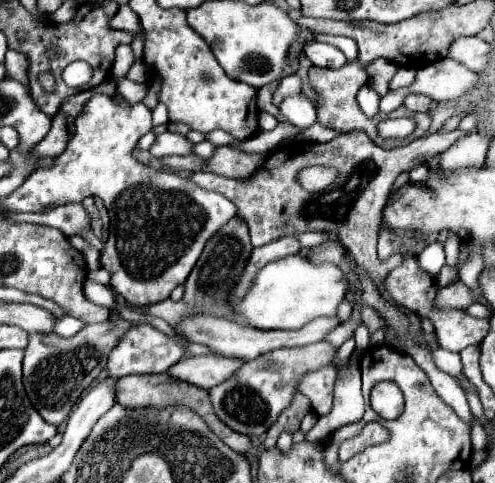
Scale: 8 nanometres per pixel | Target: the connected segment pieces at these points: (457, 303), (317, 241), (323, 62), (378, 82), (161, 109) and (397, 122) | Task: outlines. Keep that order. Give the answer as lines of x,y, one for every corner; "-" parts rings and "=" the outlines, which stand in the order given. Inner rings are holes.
457,282
453,286
447,286
443,290
437,292
435,298
435,306
437,308
459,308
465,310
471,302
479,302
479,294
473,292
471,288
467,288
463,282
=
304,232
301,234
294,235
299,242
301,242
302,247
315,247
321,245
326,241
326,236
318,232
=
313,42
305,48
305,56
315,64
315,66
327,66
327,68
341,68
347,58
345,54
329,44
321,44
321,42
=
375,60
367,64
367,76
369,76
369,86
379,94
385,96
389,90
389,82
393,74
397,72
397,66
389,60
=
159,102
159,104
157,104
157,108
154,108
152,110
152,122
153,122
153,127
168,122
167,106
165,106
163,102
=
387,119
387,124
385,122
379,124
379,134
383,138
403,138
403,136
409,136
413,128
415,128
413,119

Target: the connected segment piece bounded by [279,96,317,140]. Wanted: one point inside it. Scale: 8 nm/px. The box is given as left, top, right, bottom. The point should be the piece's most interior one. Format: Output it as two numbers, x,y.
299,111

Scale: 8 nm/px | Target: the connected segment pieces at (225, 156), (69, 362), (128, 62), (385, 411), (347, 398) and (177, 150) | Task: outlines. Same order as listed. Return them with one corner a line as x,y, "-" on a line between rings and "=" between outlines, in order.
217,146
213,156
205,160
205,170
227,178
247,178
263,158
263,154
243,154
231,146
=
105,320
99,324
87,324
71,338
61,338
57,334
31,334
23,360
23,384
37,412
47,422
59,426
69,416
81,392
89,388
89,384
105,368
109,352
133,326
137,326
137,322
=
125,44
119,46
115,54
117,54
117,58
113,64
113,76
115,76
115,80
123,80
135,62
135,54
133,54
131,46
125,46
=
379,382
371,392
371,408
385,420
397,418
403,412
403,392
395,382
=
351,360
351,364
341,370
341,376
335,384
333,410
327,416
319,418
315,428
307,434
307,440
321,442
341,426
359,422
363,414
365,414
365,402
361,394
361,372
359,366
=
167,130
167,132
163,132
163,134
159,134
159,136
155,138
155,142
153,142
153,146
151,146
151,154
153,154
155,158
173,156
173,154
177,154
177,156
187,156
187,154
191,154
191,148
193,148
193,144
191,144
185,136

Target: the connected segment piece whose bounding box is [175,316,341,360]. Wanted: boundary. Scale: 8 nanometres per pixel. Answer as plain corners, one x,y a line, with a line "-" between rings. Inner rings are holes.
189,316
187,320
183,320
183,324
179,324
175,328
177,334
185,336
189,342
197,342
203,344
207,348
211,348
215,354
223,354
223,356
233,356
233,358
243,358
243,360
253,360
265,352
277,350
277,348
293,348
293,346
305,346
311,342
321,342
333,328
337,328
341,324
341,320
337,316
333,318
315,318
313,322
305,324
299,330
255,330
243,324
237,324
233,320
225,320
225,318
213,318
213,316

